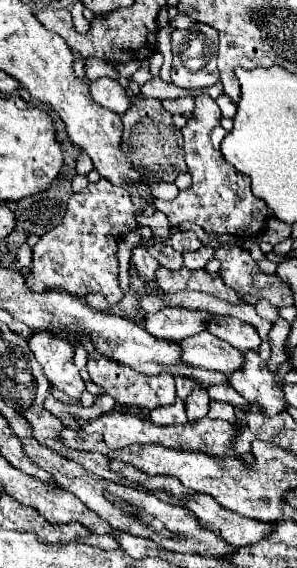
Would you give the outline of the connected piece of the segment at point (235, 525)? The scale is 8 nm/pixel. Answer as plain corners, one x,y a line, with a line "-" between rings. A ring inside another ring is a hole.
195,493
195,497
187,501
185,509
189,509
195,515
195,519
201,525
205,525
207,531
215,533
217,537
223,537
223,541
237,547
261,541
271,533
271,527
273,527
271,523
263,523
257,519
241,517
233,511
227,511
221,505
217,505
213,497
203,493

